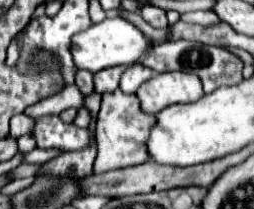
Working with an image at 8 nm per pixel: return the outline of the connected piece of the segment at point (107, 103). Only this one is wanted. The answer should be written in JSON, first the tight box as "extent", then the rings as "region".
{"extent":[95,89,153,173],"region":[[[115,89],[113,93],[105,93],[99,109],[97,129],[95,129],[95,137],[97,137],[95,173],[105,173],[111,169],[145,163],[149,159],[149,155],[145,153],[145,141],[151,123],[153,123],[153,115],[141,111],[137,95],[127,95],[121,89]]]}

